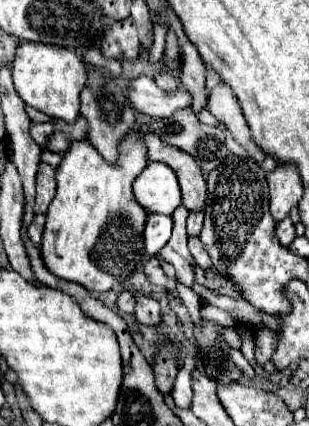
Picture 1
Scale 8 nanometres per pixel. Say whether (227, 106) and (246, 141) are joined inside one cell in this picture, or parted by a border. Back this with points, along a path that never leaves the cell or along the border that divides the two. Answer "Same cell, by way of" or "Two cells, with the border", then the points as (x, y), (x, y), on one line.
Same cell, by way of (235, 124)

